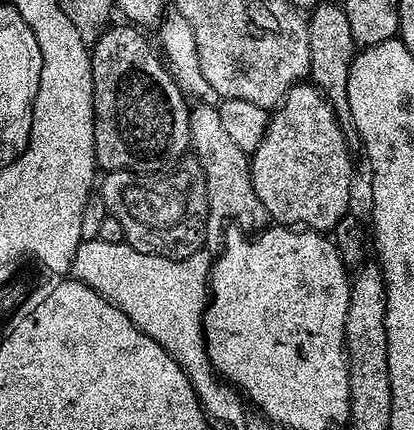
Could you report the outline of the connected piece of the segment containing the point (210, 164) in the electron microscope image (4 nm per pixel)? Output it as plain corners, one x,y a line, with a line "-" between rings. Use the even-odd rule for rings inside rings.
194,104
190,110
191,147
199,159
199,169
207,182
207,226
205,243
208,248
223,246
223,226
232,219
243,233
258,233
268,226
269,216
265,205
257,197
251,180
250,156
226,132
218,108
214,104

